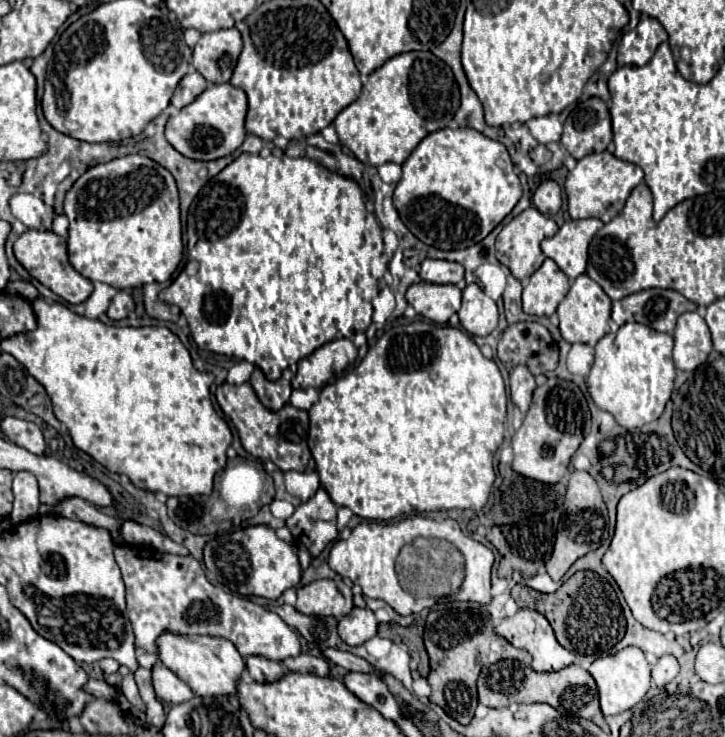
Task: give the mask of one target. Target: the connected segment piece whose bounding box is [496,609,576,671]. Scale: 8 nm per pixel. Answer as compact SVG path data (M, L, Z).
M518 609L518 613L514 617L508 617L504 619L498 627L496 627L496 633L502 635L506 641L510 641L514 647L518 649L524 649L528 651L532 657L534 657L534 671L560 671L568 665L572 665L576 661L574 653L570 653L568 649L564 649L556 637L554 637L554 631L548 623L548 619L544 615L540 615L538 611L532 611L532 609Z

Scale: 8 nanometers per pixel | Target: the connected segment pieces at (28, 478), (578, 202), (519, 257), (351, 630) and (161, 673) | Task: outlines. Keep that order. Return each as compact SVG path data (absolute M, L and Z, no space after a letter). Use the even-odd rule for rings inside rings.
M18 471L14 473L14 509L10 513L10 519L14 525L24 523L28 519L34 519L38 515L38 481L32 473L28 471Z
M610 151L592 153L588 157L580 159L576 169L570 171L566 177L563 190L566 199L568 199L568 213L572 219L596 217L596 219L608 223L610 219L614 219L620 213L630 191L636 185L640 185L642 179L644 179L644 173L638 165L616 159Z
M530 207L530 209L522 211L520 215L516 215L516 217L514 217L510 223L506 223L504 229L500 231L500 235L498 235L498 239L496 239L496 259L498 259L502 265L506 265L506 267L510 269L510 273L512 273L518 281L522 281L522 279L530 277L530 275L542 265L542 261L546 259L546 255L544 255L542 249L540 249L540 241L546 239L546 237L554 237L556 231L558 231L558 227L556 227L556 223L554 223L554 219L550 219L550 217L542 215L542 213L538 213L538 209Z
M354 607L338 623L338 635L350 647L364 645L368 639L372 639L376 635L376 631L378 631L378 621L376 621L374 613L368 607L364 607L364 609Z
M156 663L152 667L152 683L156 697L168 705L180 705L194 697L194 691L162 663Z

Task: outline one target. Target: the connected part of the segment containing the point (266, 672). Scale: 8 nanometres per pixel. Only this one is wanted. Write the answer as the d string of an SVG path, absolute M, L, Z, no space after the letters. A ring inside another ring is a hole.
M260 655L246 657L246 671L254 681L278 681L278 677L284 675L284 667L276 661L270 661Z

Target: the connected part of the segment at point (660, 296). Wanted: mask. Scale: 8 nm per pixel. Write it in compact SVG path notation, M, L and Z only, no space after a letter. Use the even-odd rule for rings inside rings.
M646 289L628 295L612 303L612 319L616 325L636 321L648 325L662 333L672 333L676 319L684 313L696 309L686 297L672 289Z

